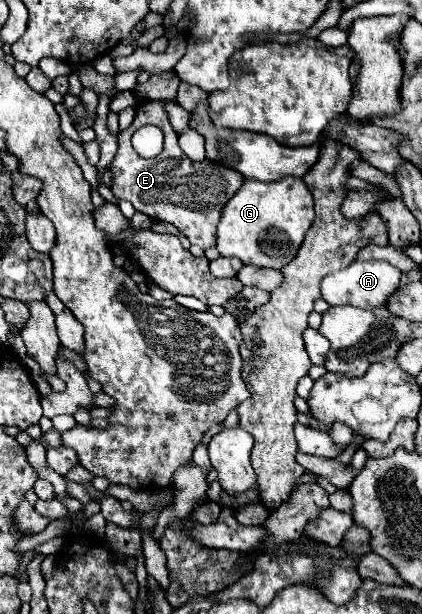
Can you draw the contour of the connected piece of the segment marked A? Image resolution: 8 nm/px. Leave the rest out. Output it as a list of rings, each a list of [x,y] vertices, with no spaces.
[[[354,261],[346,269],[322,279],[322,299],[330,307],[340,307],[340,305],[352,305],[360,309],[384,307],[388,297],[398,289],[400,275],[402,271],[392,267],[388,261]]]

